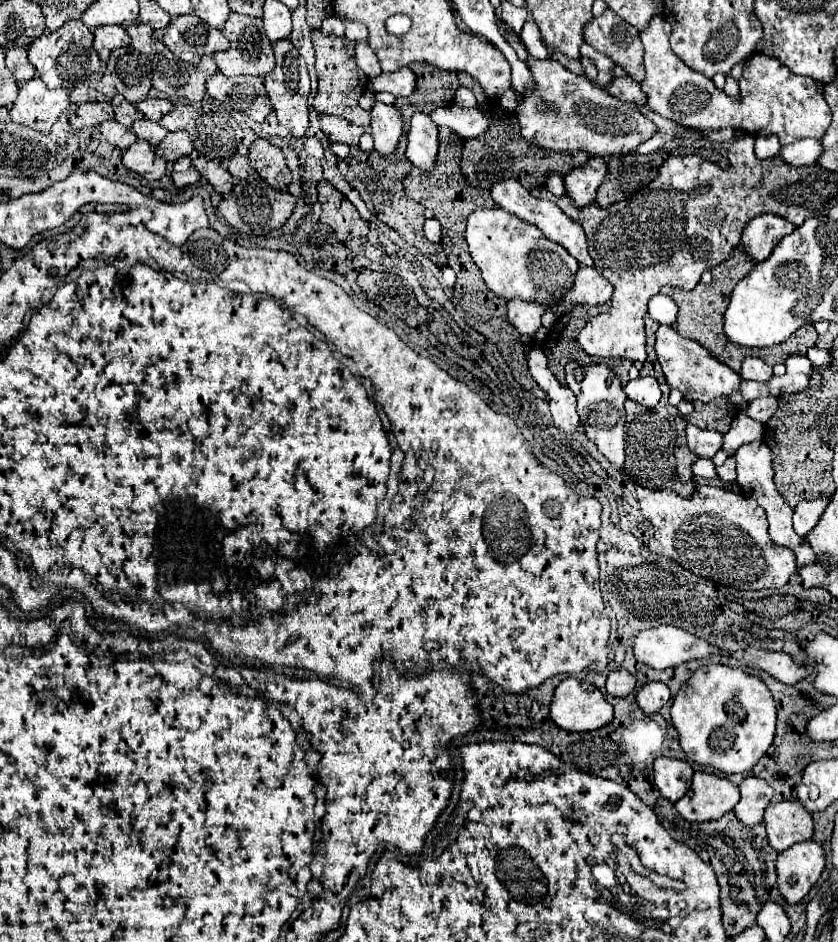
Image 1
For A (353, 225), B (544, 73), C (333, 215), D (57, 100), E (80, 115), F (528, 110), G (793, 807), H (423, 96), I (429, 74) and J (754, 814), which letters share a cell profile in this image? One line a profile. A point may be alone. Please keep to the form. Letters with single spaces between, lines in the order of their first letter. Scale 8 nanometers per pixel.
A C
B F
D
E
G
H I
J

